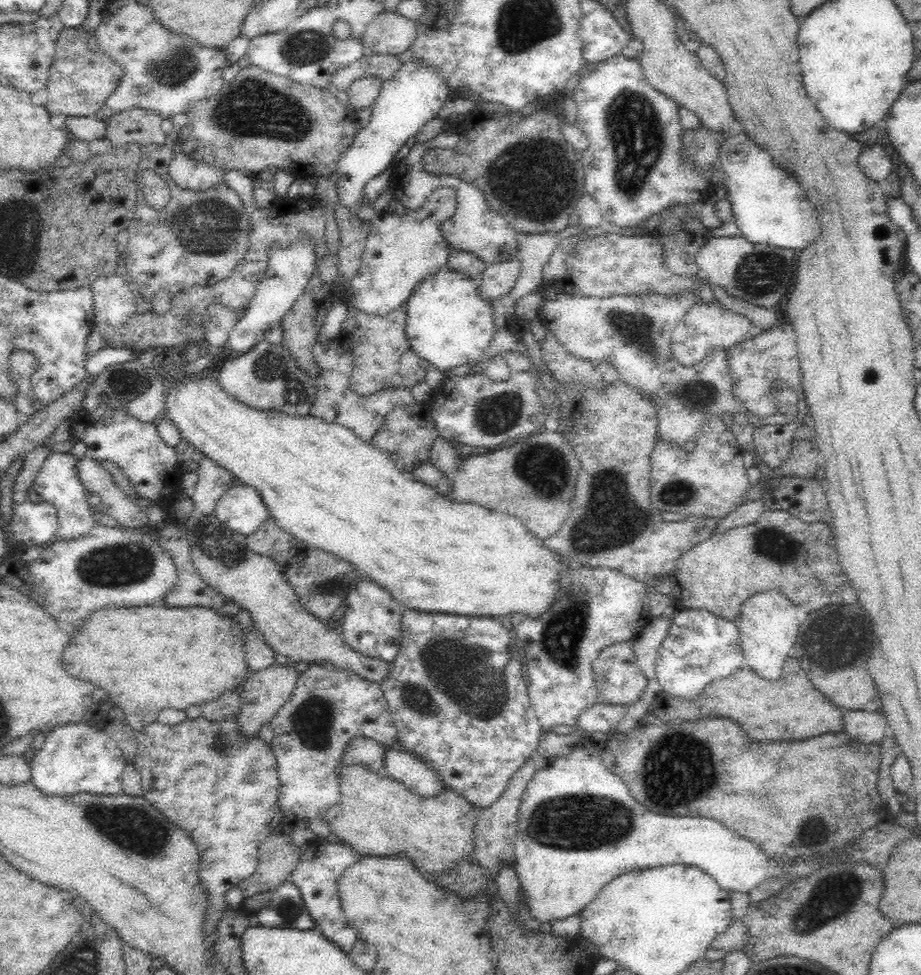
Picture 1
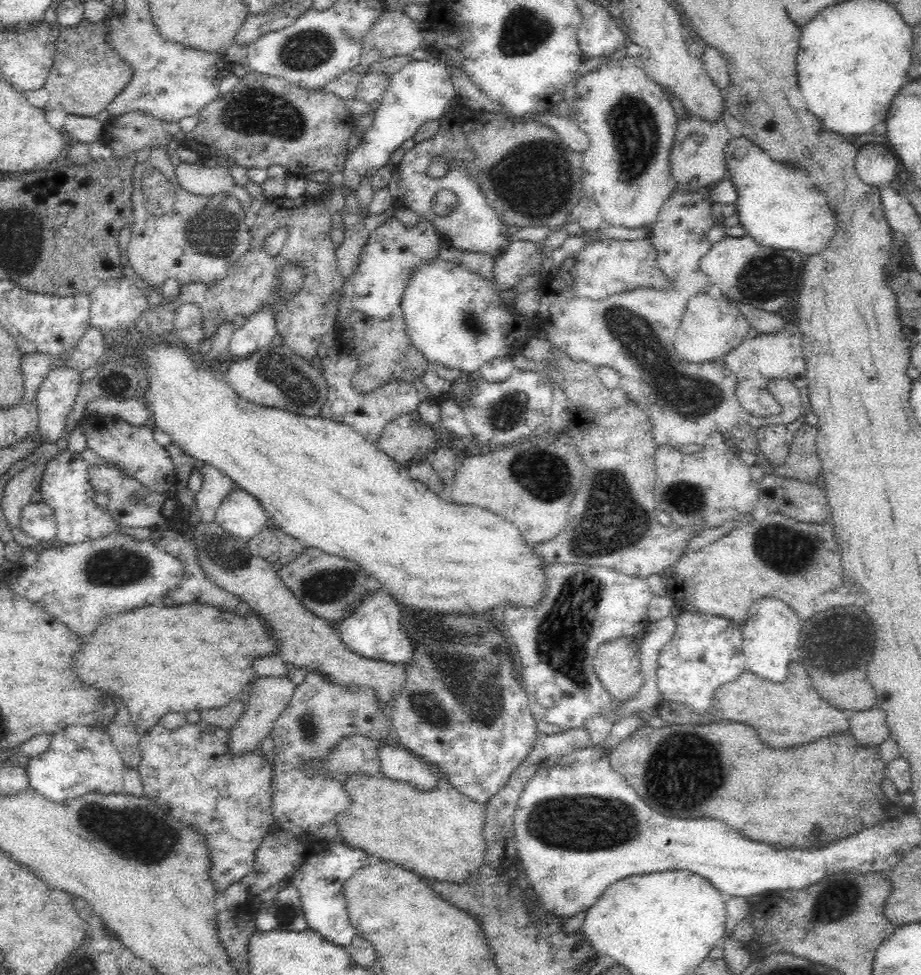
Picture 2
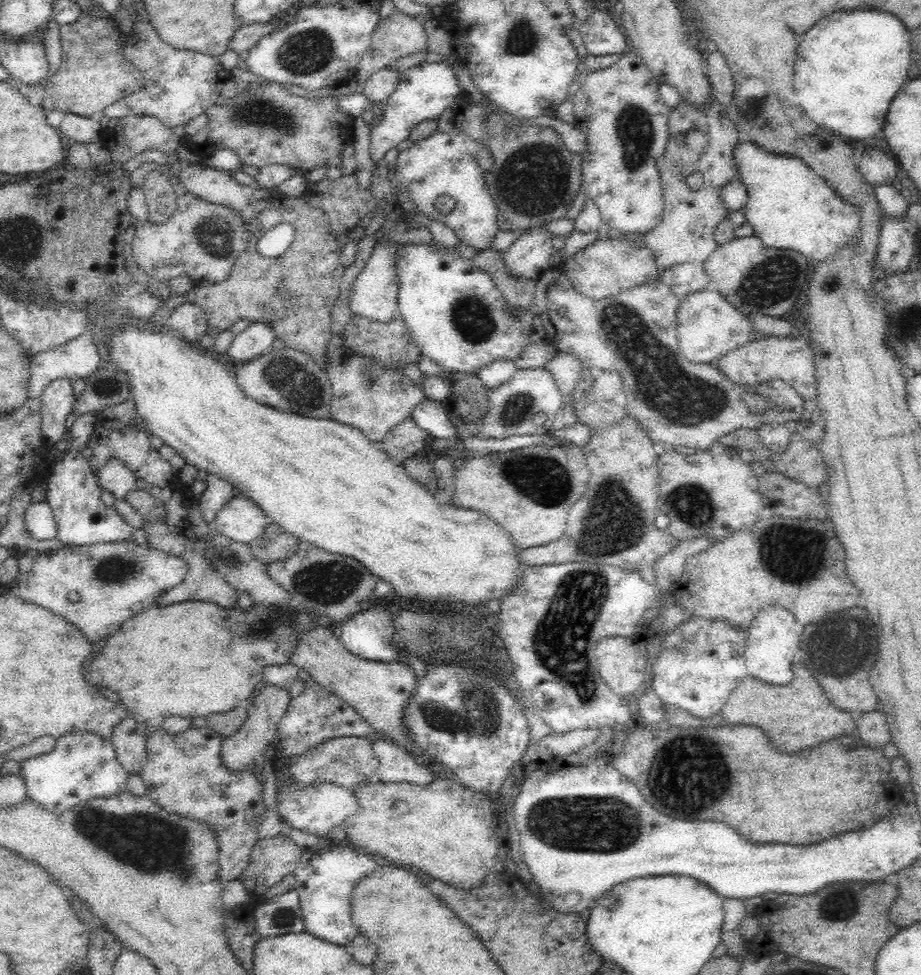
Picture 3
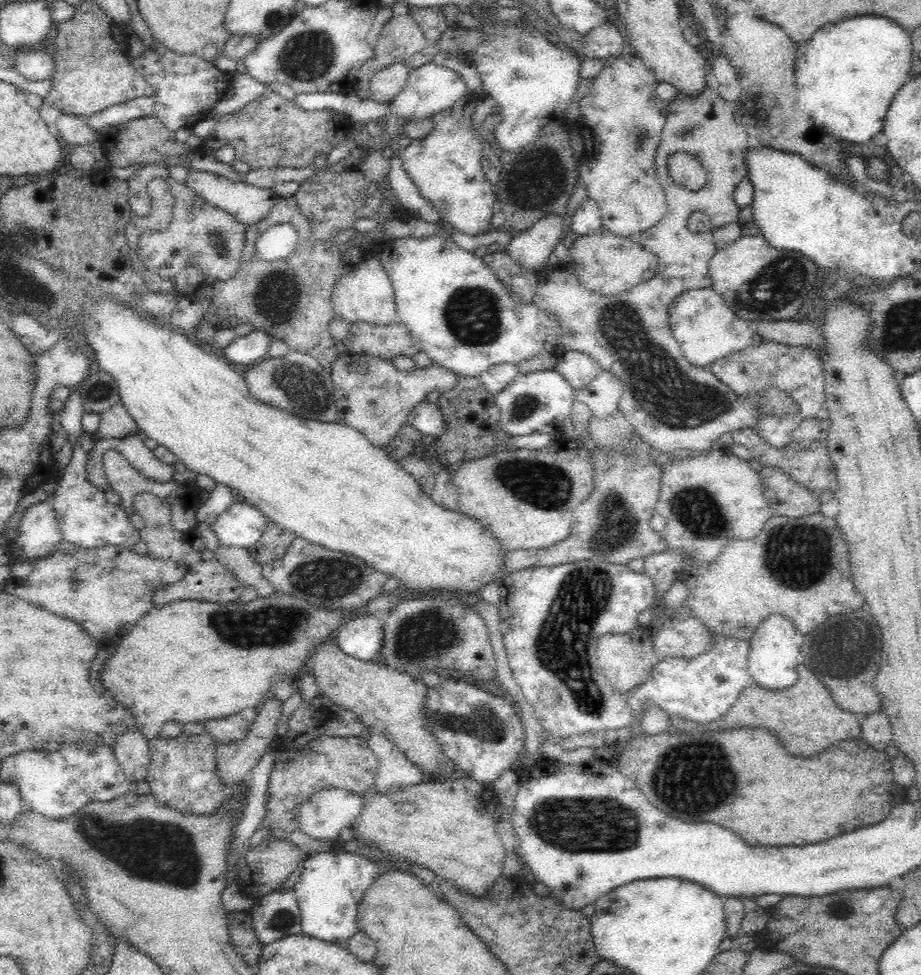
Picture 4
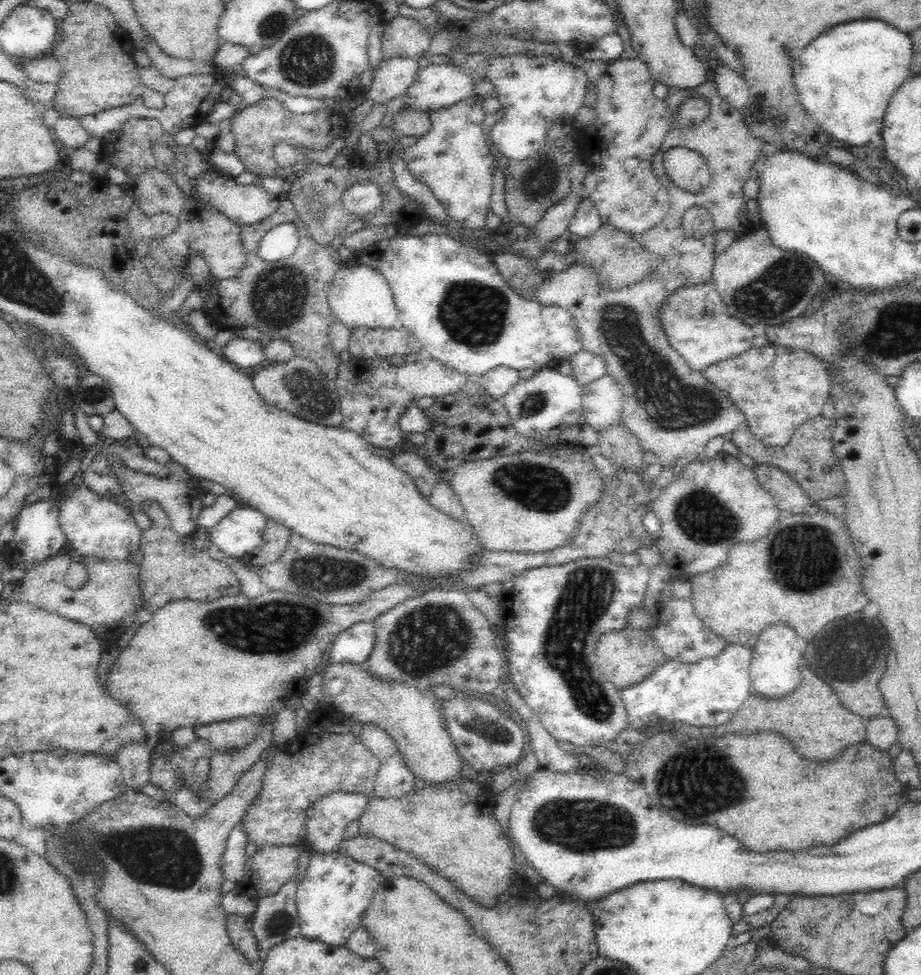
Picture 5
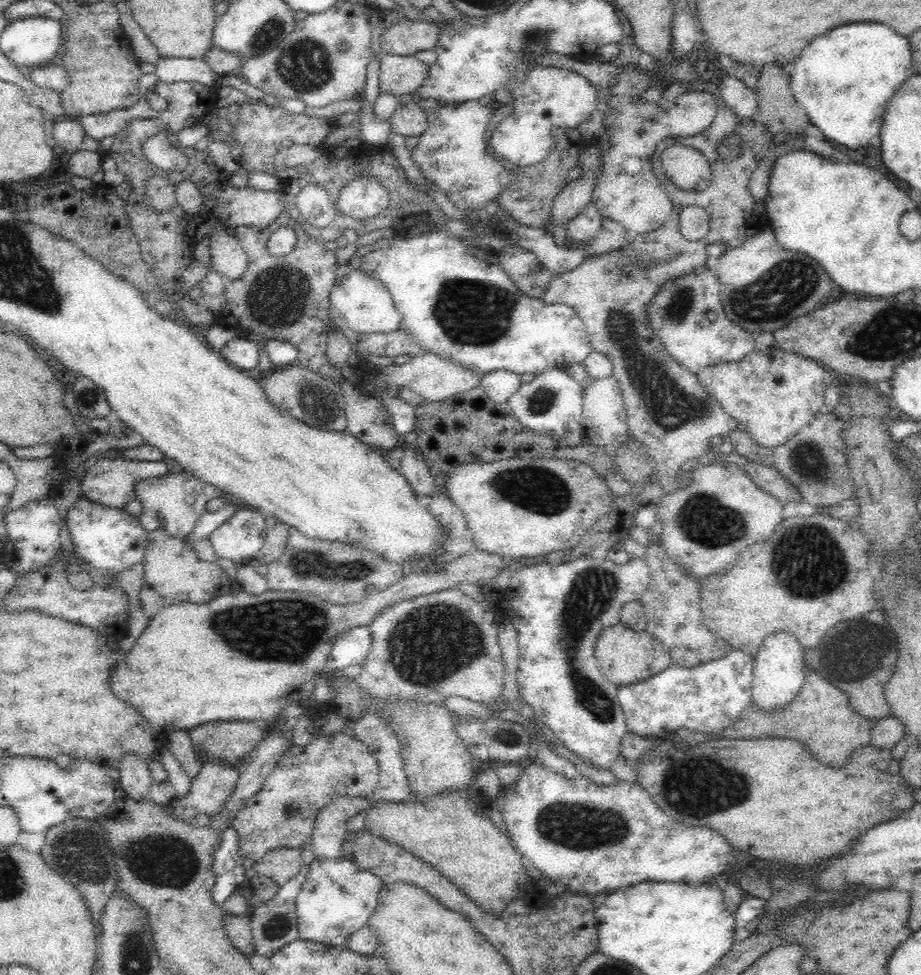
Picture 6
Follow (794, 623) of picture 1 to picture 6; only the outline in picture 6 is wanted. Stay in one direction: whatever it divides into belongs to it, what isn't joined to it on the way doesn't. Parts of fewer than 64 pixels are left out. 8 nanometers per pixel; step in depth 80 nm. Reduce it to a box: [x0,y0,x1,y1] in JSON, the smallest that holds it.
[751,631,806,711]

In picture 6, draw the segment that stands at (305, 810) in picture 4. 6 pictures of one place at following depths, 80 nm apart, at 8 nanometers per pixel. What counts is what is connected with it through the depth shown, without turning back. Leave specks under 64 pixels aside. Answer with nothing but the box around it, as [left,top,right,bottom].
[310,797,371,860]

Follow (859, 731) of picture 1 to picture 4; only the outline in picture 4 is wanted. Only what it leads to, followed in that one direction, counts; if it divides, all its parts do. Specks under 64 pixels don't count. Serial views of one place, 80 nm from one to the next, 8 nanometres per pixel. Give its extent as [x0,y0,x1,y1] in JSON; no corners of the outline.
[861,710,893,750]

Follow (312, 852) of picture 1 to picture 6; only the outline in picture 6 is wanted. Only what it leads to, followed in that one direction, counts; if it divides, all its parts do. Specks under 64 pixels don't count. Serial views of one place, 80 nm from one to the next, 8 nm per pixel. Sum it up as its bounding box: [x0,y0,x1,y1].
[296,856,382,948]

